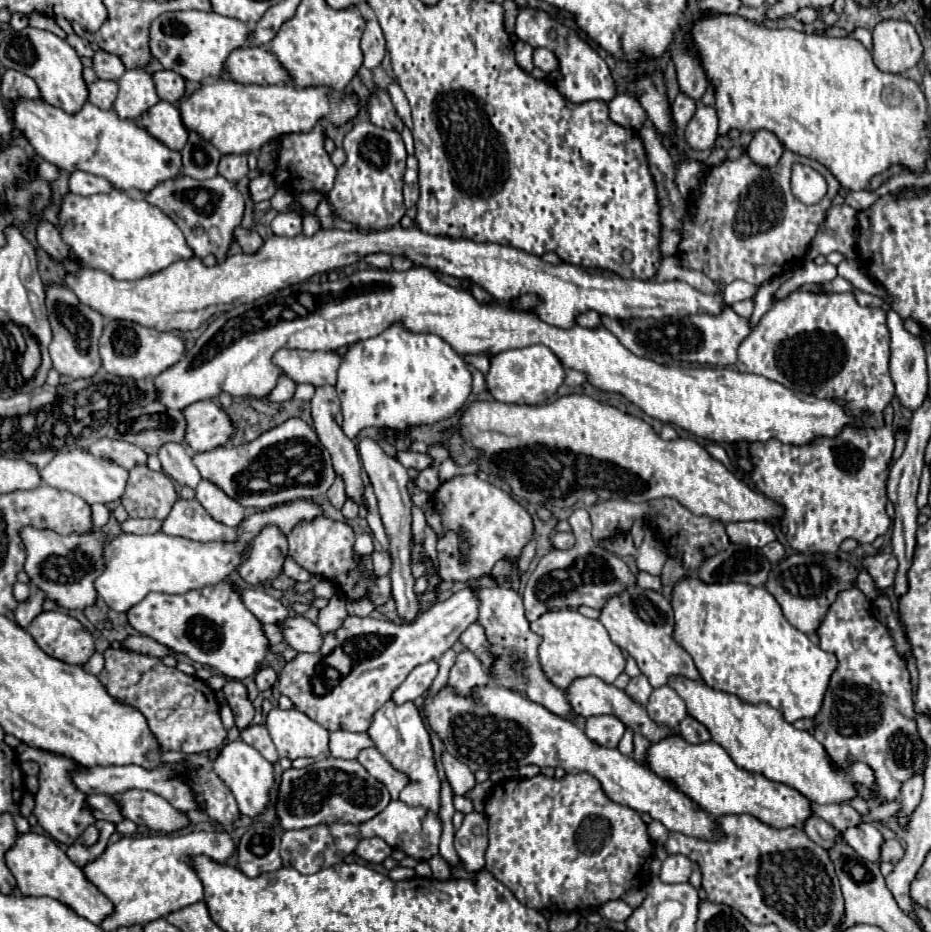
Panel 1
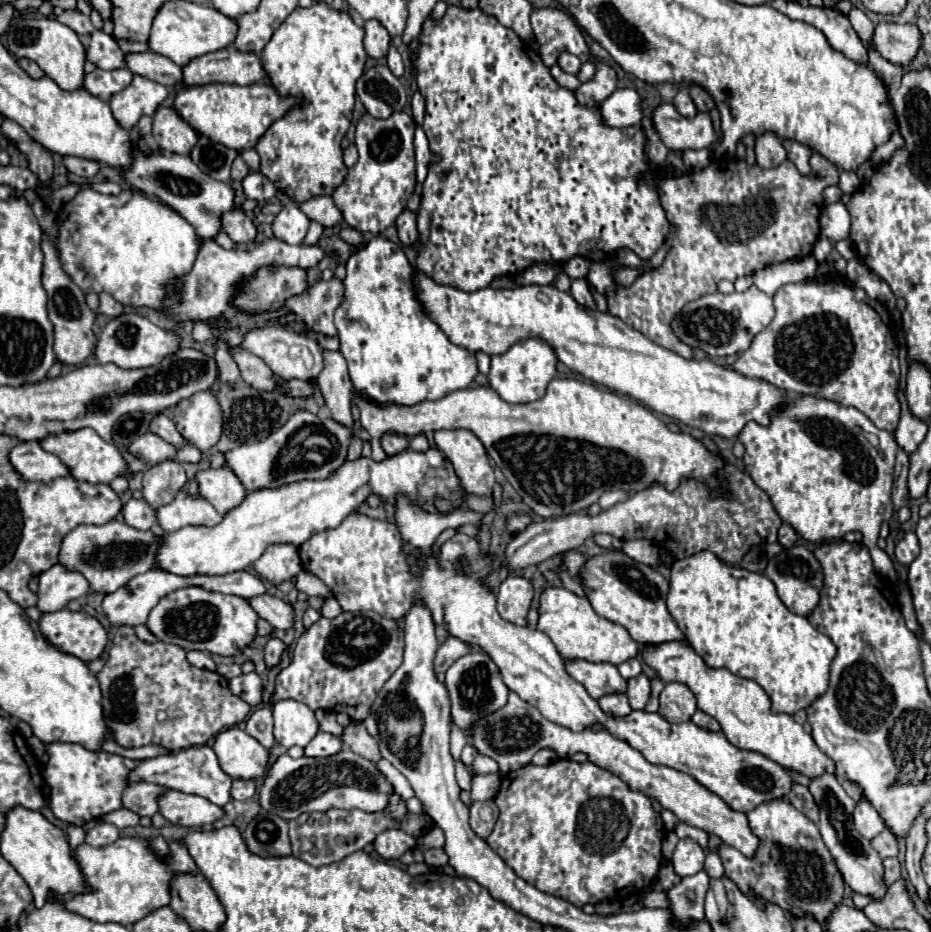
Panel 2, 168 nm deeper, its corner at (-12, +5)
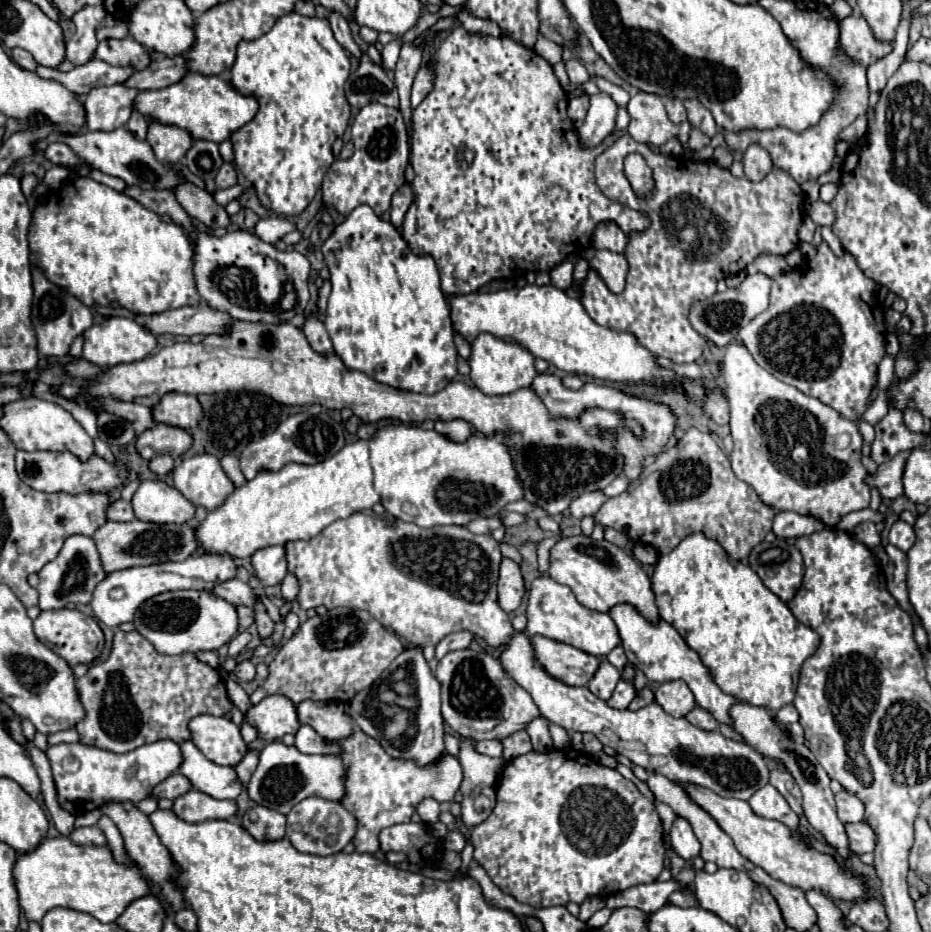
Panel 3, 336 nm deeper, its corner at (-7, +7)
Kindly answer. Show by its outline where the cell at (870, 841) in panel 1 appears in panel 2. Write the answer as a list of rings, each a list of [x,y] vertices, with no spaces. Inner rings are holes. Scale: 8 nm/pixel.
[[[861,798],[855,806],[855,812],[853,812],[853,822],[855,822],[855,828],[861,836],[865,836],[867,840],[871,840],[873,836],[877,836],[877,832],[885,830],[885,824],[881,820],[881,816],[877,814],[877,810],[865,800]]]

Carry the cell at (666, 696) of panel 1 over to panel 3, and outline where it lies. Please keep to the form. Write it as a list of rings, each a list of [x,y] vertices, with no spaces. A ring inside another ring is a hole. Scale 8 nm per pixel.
[[[672,680],[660,684],[656,690],[656,702],[674,718],[686,716],[696,706],[694,694],[690,692],[684,680]]]

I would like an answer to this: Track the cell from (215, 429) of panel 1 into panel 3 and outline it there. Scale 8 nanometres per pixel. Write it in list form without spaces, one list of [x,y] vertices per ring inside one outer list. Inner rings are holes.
[[[170,392],[160,400],[158,406],[152,408],[152,414],[154,414],[154,420],[160,424],[192,430],[200,424],[204,410],[200,410],[200,402],[196,396]]]

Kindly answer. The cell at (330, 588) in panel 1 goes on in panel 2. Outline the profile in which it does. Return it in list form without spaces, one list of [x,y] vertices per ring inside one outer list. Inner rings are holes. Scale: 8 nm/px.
[[[299,572],[297,574],[297,582],[295,582],[295,588],[299,592],[305,592],[307,596],[319,596],[319,598],[329,598],[329,590],[327,586],[313,574],[309,572]]]

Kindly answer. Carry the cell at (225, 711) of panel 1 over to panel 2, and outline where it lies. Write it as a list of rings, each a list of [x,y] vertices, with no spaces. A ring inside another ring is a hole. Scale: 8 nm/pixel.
[[[257,708],[246,722],[245,732],[253,736],[259,744],[265,748],[271,748],[275,744],[273,740],[273,716],[269,708]]]

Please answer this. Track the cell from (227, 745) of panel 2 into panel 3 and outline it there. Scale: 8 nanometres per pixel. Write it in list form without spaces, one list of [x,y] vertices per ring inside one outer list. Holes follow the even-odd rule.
[[[202,714],[192,718],[188,728],[198,750],[218,766],[234,768],[248,752],[248,744],[242,740],[240,728],[224,716],[216,718]]]

